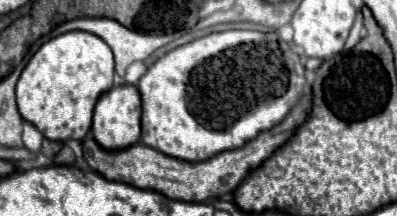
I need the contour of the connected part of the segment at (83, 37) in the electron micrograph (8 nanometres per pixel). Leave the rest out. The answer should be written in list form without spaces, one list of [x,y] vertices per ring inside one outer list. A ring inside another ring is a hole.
[[[67,32],[57,38],[45,42],[33,58],[27,62],[19,82],[17,82],[17,106],[23,120],[33,124],[47,140],[51,142],[67,142],[67,140],[83,140],[91,130],[91,116],[101,94],[113,88],[113,54],[111,48],[89,32]]]

